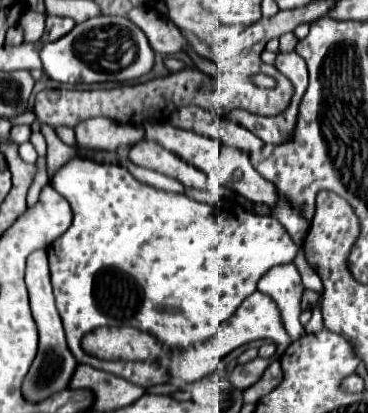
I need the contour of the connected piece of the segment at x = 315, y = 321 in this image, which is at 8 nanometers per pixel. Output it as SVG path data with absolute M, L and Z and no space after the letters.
M319 305L312 310L312 317L309 320L309 322L305 325L305 331L306 333L315 333L324 328L323 324L323 319L322 319L322 314L320 312L320 307Z

